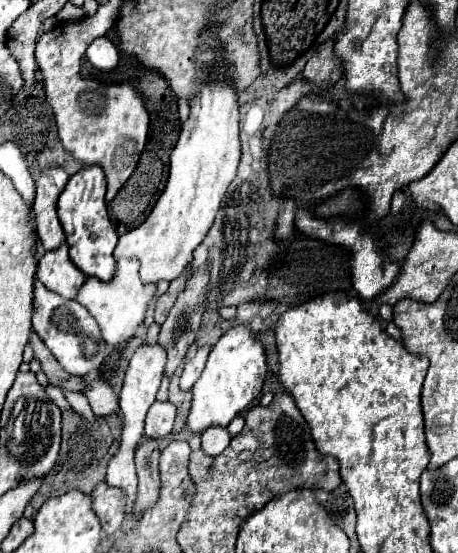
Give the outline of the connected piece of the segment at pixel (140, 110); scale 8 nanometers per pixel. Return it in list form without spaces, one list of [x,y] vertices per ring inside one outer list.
[[[93,16],[75,24],[59,22],[51,32],[45,32],[39,38],[35,56],[45,78],[49,106],[53,106],[65,150],[85,166],[99,164],[103,168],[107,178],[107,202],[111,202],[139,162],[149,132],[149,112],[143,96],[131,82],[103,84],[81,78],[79,62],[91,42],[91,26]]]

